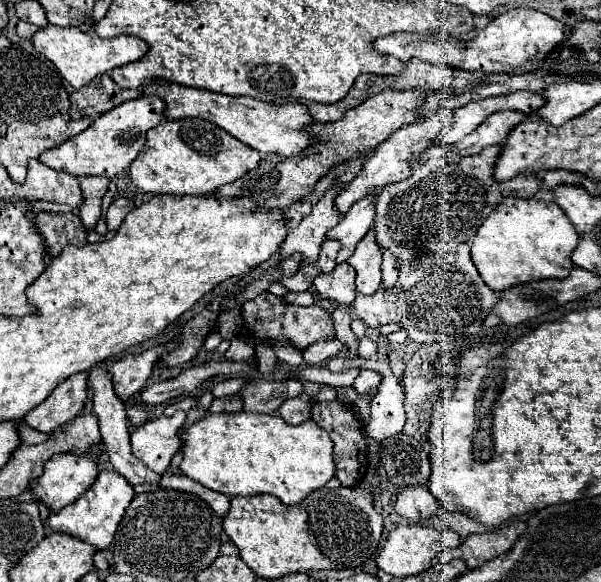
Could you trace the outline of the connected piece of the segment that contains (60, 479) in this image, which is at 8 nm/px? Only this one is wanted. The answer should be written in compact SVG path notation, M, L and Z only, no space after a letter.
M93 445L87 453L59 453L59 457L47 461L43 475L39 477L37 485L33 487L37 499L45 501L49 509L61 509L63 505L75 501L83 491L87 491L99 473L99 457L103 453L103 445Z

